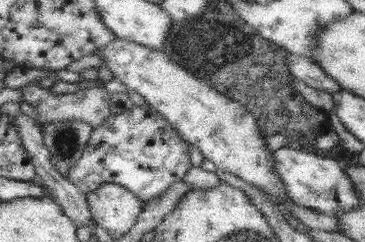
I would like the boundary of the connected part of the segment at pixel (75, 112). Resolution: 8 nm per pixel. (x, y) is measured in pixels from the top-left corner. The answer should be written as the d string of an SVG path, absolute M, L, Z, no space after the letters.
M32 81L22 88L21 94L22 99L37 110L37 122L39 122L39 125L53 123L53 121L83 119L83 121L91 123L93 128L96 129L112 115L112 110L110 109L112 94L106 89L105 85L103 87L81 89L74 93L55 94L49 89L41 88L38 81Z

